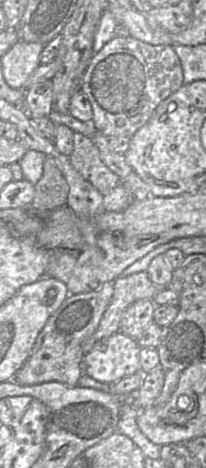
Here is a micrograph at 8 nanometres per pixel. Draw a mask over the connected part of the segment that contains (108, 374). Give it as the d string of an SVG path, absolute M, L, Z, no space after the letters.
M118 331L113 334L102 346L91 350L83 357L84 374L95 380L108 384L115 384L124 377L141 372L140 345L138 340Z

